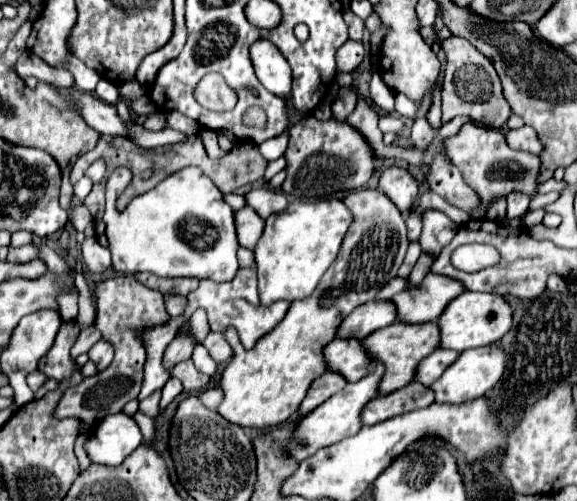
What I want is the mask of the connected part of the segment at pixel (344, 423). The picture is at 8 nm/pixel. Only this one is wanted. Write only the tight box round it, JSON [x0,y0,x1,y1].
[288,361,384,459]

